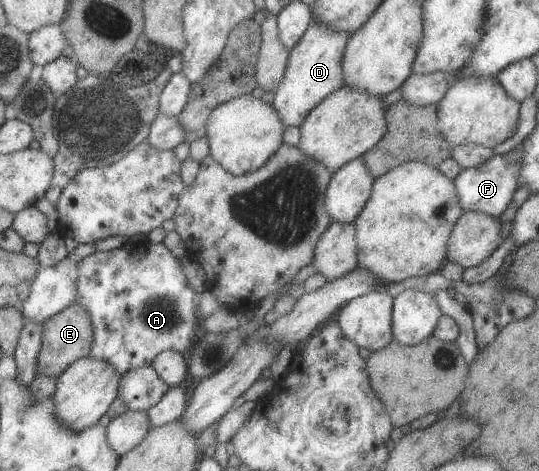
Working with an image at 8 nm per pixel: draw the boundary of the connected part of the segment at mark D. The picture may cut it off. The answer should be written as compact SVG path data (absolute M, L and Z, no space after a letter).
M312 21L301 41L290 51L289 65L281 87L274 91L272 104L285 125L302 126L313 108L344 84L342 56L352 33L334 30L323 22Z

